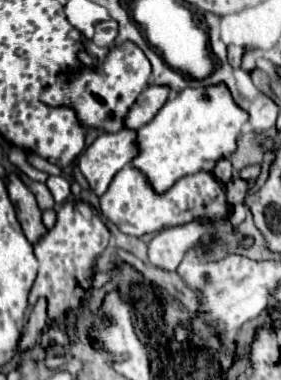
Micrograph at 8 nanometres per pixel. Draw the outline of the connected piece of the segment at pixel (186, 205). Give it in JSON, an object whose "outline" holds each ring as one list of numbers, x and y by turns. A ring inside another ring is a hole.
{"outline":[[125,166,113,178,109,190,101,196,101,212,121,232,129,236,143,236,143,234,161,232,165,228,185,226,189,222,203,222,203,224,225,222,231,214,231,204,227,202,227,188,219,184,209,172,183,176,167,192,157,194,141,170,137,170,135,166],[197,202,203,202,201,214,195,214]]}

